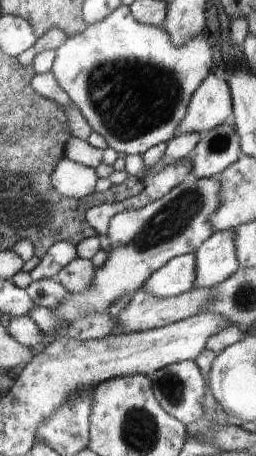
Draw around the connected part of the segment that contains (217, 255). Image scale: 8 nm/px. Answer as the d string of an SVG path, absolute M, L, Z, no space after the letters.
M234 230L217 231L193 252L196 256L196 280L193 288L212 288L238 270Z

